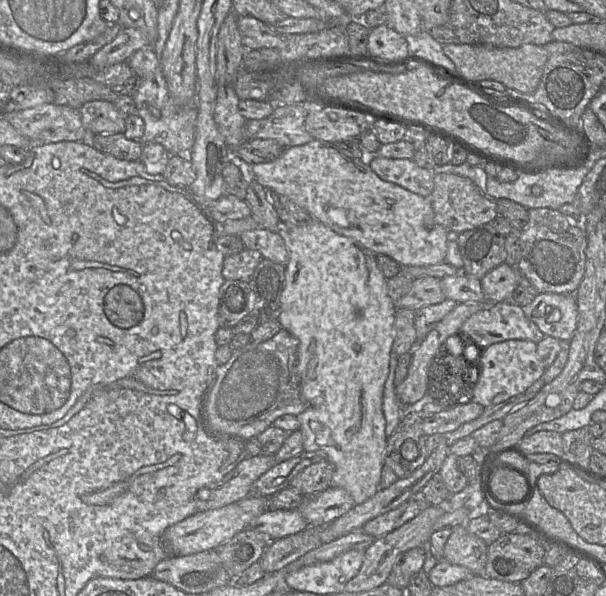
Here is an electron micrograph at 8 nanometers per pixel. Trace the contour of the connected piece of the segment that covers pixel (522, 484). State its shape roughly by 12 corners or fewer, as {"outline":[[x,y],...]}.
{"outline":[[510,467],[489,477],[492,495],[504,504],[522,502],[526,477]]}

